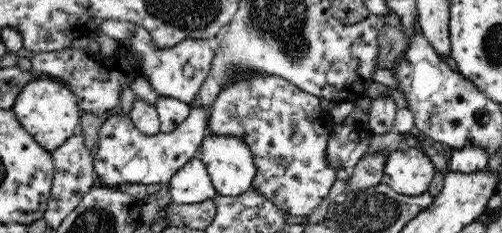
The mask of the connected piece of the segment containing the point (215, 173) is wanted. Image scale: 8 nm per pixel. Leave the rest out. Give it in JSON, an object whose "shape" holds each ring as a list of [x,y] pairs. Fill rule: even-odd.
{"shape":[[[209,118],[208,130],[206,130],[206,136],[204,136],[198,150],[198,157],[206,165],[212,184],[217,190],[217,195],[222,197],[238,197],[245,194],[252,187],[252,182],[256,178],[258,167],[256,167],[256,161],[254,161],[254,153],[252,153],[250,145],[242,138],[232,134],[215,134],[211,130],[210,122]]]}

